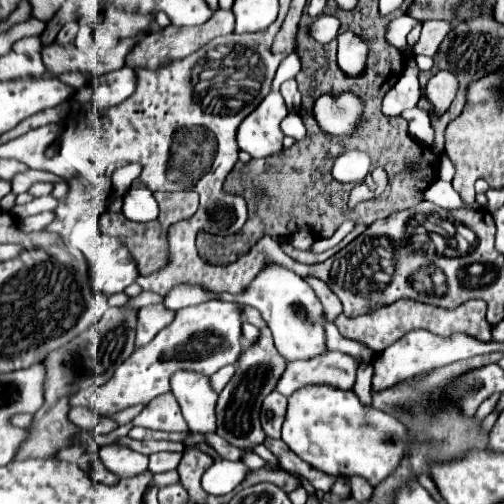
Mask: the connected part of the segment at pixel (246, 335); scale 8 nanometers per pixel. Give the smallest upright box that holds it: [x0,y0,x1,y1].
[240,320,260,348]

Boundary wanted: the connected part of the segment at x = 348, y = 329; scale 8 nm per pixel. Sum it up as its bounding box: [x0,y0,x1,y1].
[336,299,490,353]

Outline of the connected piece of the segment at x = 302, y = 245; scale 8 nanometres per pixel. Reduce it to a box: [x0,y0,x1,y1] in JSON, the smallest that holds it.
[290,229,314,249]

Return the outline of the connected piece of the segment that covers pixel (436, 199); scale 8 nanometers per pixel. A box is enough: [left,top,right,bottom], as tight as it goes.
[424,181,480,211]

